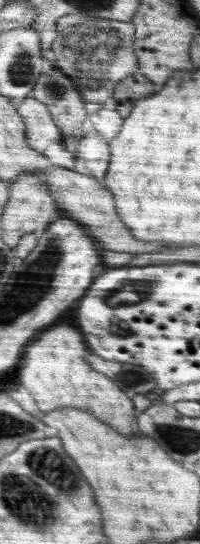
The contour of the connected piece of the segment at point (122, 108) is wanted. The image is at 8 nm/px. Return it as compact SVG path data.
M137 71L116 85L115 95L111 97L110 104L125 119L131 113L135 102L149 97L151 93L154 93L154 85Z

